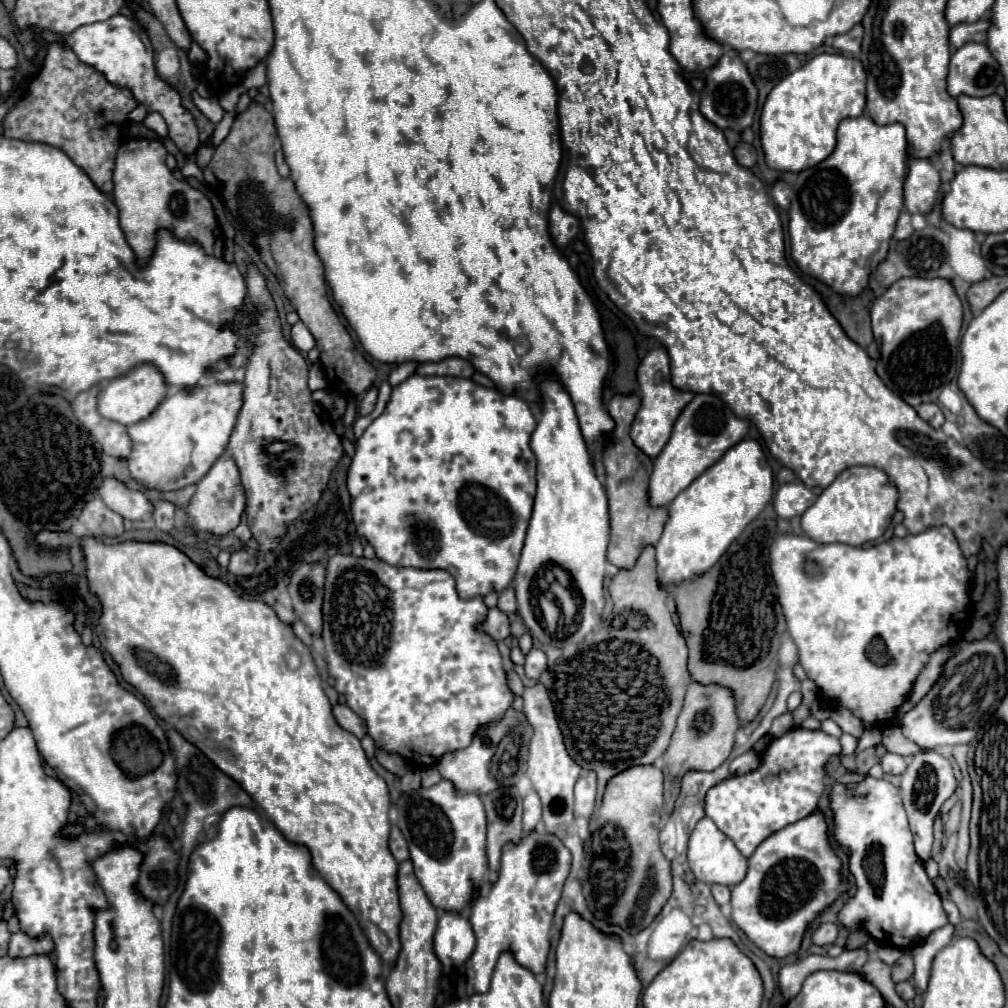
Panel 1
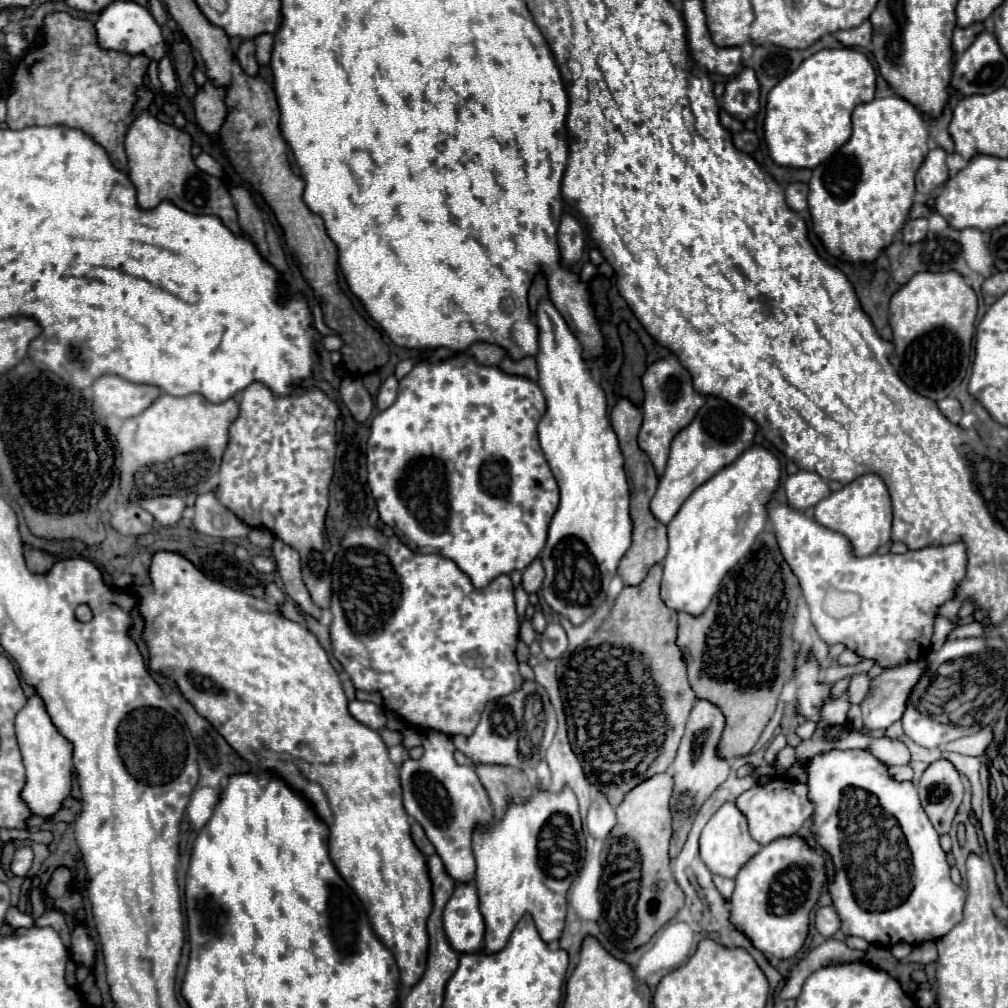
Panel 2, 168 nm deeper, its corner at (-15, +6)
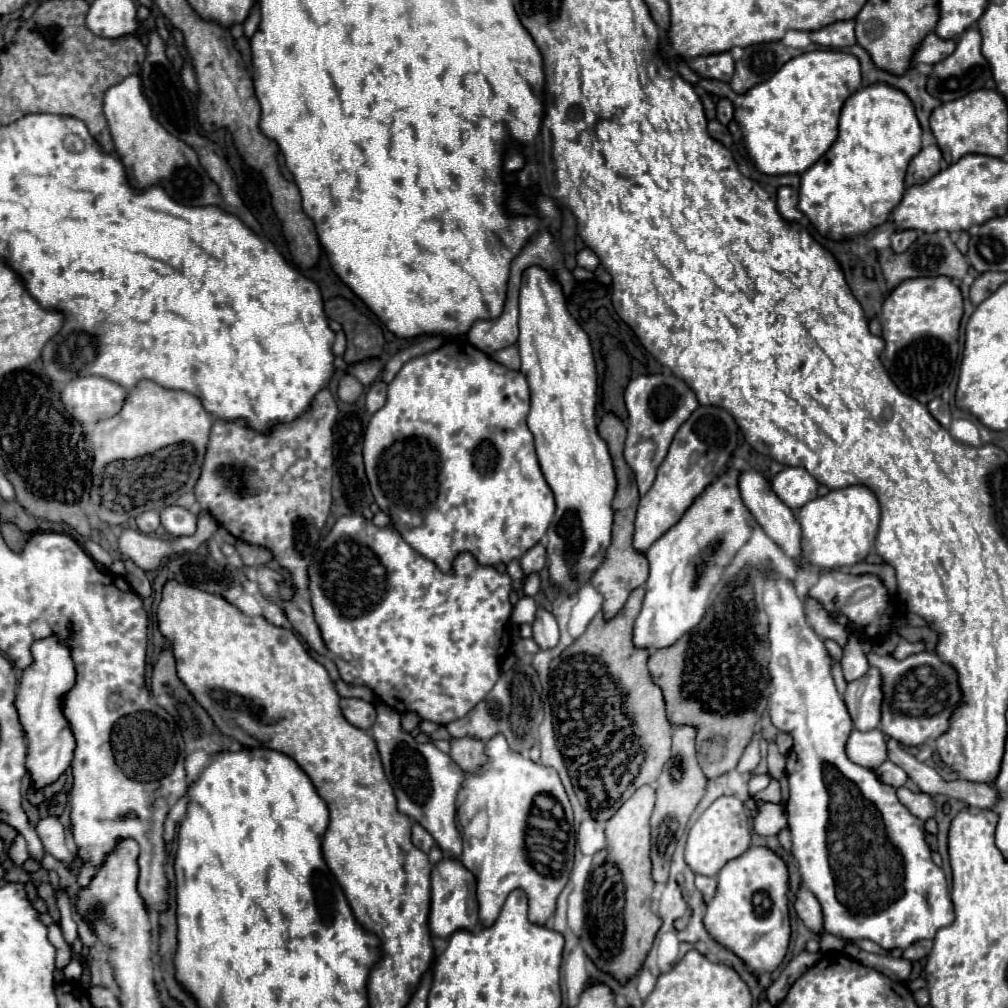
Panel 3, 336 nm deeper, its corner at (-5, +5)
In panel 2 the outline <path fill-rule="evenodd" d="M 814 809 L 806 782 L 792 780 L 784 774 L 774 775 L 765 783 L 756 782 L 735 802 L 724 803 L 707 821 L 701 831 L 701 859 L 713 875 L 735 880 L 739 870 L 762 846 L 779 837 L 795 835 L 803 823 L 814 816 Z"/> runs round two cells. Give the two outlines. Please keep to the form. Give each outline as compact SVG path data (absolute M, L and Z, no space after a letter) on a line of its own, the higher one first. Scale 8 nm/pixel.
M784 774L774 775L765 783L756 782L741 793L734 803L747 820L749 834L762 846L779 837L795 835L803 823L814 816L815 809L808 796L807 783L792 780Z
M734 802L724 803L717 810L701 831L701 859L709 867L713 875L721 875L735 880L739 870L747 865L747 862L759 853L762 845L759 845L749 834L748 823L740 813Z

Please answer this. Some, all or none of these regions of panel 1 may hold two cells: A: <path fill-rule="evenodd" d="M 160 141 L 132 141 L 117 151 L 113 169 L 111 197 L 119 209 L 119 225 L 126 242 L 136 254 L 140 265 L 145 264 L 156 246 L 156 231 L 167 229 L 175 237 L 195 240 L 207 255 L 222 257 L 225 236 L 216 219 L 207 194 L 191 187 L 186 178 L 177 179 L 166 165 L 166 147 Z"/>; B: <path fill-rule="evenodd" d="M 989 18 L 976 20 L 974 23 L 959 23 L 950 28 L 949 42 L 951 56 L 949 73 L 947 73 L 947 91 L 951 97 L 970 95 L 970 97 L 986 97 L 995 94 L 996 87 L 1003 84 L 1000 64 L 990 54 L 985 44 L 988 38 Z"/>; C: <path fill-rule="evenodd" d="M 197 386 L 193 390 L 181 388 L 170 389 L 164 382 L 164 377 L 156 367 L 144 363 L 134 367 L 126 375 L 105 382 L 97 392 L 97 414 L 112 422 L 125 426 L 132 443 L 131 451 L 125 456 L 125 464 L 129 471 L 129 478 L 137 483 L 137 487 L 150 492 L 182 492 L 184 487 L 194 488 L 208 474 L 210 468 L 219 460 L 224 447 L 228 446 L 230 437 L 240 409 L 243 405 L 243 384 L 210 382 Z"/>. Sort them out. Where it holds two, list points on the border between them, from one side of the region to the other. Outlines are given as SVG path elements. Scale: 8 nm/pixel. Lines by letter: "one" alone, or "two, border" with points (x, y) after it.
A: one
B: two, border (984, 44), (982, 42), (968, 41), (951, 52)
C: two, border (170, 389), (149, 415), (125, 426)

